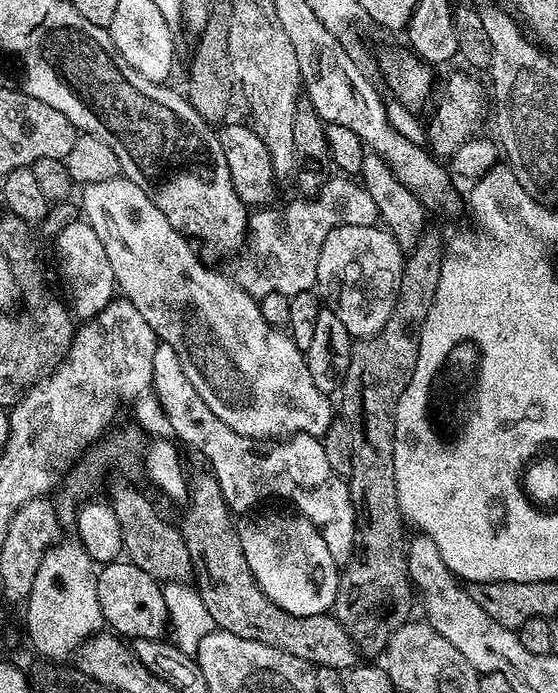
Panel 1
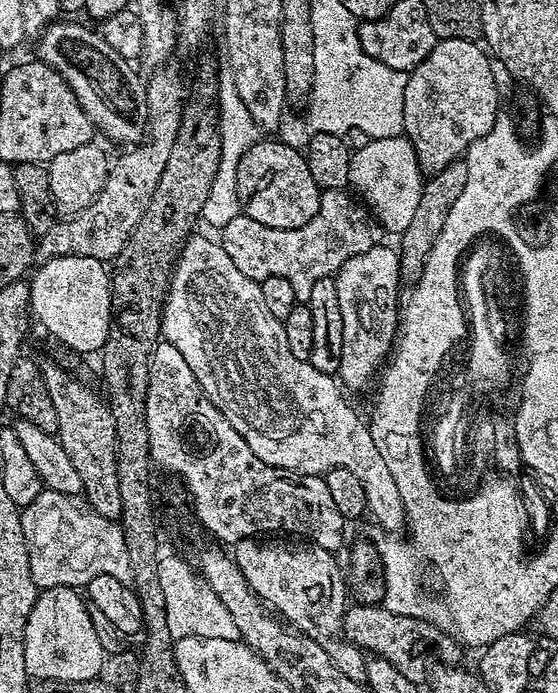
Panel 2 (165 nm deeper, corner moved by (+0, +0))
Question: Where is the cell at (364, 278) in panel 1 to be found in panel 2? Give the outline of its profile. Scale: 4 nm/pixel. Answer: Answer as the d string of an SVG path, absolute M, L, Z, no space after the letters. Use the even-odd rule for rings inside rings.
M377 246L362 254L354 254L354 258L344 263L334 277L338 286L338 306L342 306L338 380L348 390L366 387L372 375L374 380L398 339L398 325L402 315L398 307L402 300L400 253L395 247L388 247Z

